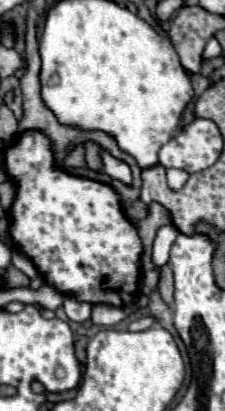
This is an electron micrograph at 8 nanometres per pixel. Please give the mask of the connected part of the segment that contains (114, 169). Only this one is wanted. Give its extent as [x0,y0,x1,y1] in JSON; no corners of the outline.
[101,149,131,181]

